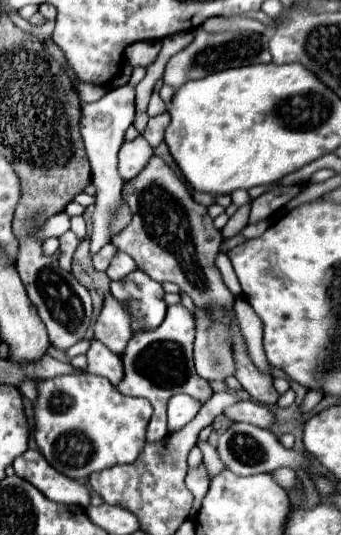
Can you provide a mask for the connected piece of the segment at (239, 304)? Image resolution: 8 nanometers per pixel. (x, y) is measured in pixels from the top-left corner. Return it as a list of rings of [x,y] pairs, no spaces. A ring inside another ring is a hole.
[[[238,297],[234,301],[234,313],[236,313],[236,321],[238,321],[250,361],[256,365],[256,369],[260,373],[272,375],[272,365],[268,363],[264,349],[262,349],[262,323],[260,323],[258,315],[242,297]]]

